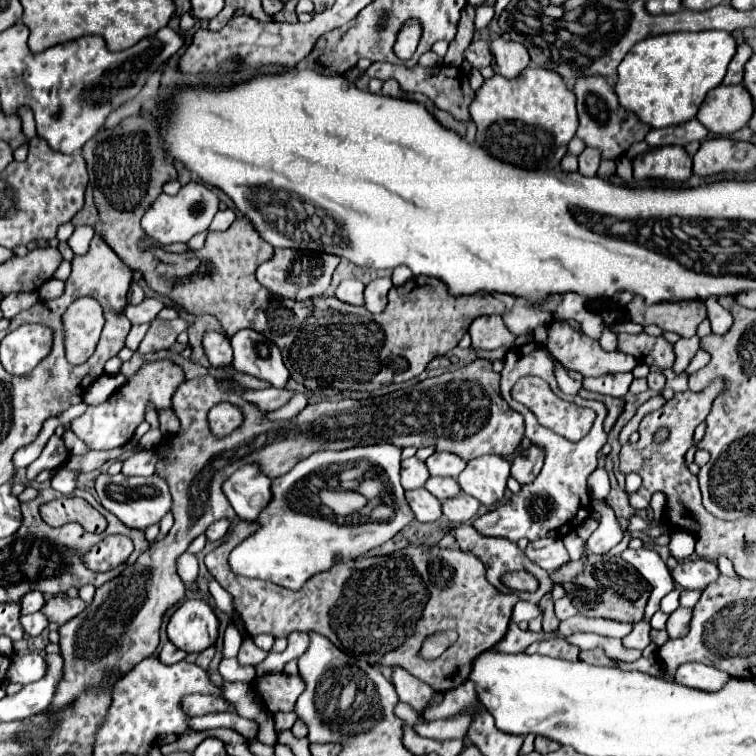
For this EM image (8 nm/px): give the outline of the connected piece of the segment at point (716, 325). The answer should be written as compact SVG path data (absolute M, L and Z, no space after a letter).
M709 298L709 300L705 302L705 306L707 306L707 312L709 312L711 332L713 332L713 334L725 334L725 332L731 328L731 324L733 324L731 314L729 314L725 308L721 308L715 298Z

